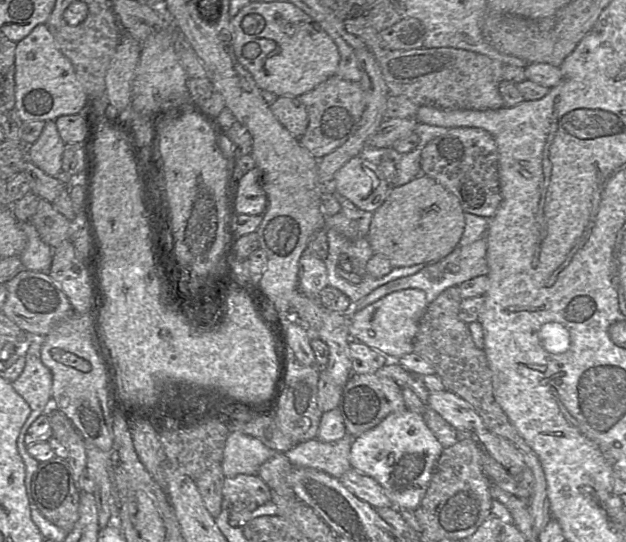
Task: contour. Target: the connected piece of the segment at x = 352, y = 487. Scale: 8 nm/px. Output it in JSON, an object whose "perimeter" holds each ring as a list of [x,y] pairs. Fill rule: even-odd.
{"perimeter":[[[351,468],[341,475],[339,480],[355,496],[374,508],[393,506],[382,486],[363,472]]]}

